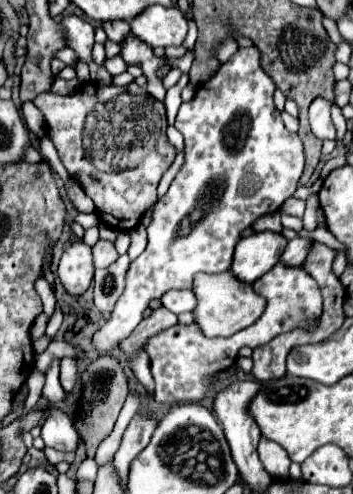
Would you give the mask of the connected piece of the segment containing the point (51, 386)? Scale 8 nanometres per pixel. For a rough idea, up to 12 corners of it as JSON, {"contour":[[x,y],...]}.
{"contour":[[59,362],[47,372],[45,396],[65,400],[65,392],[59,384]]}

